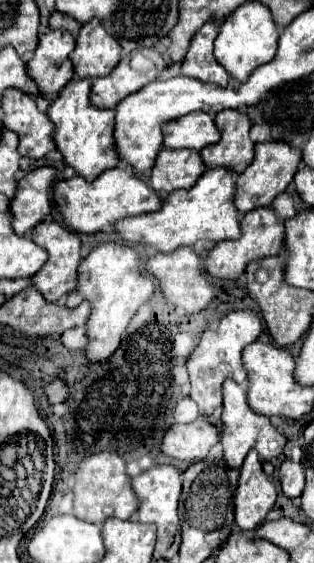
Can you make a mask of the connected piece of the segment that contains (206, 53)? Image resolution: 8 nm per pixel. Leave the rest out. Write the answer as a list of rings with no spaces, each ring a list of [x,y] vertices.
[[[213,18],[195,32],[181,66],[183,76],[191,76],[201,82],[227,86],[229,74],[213,56],[213,42],[219,34],[219,28],[221,28],[221,20]]]

